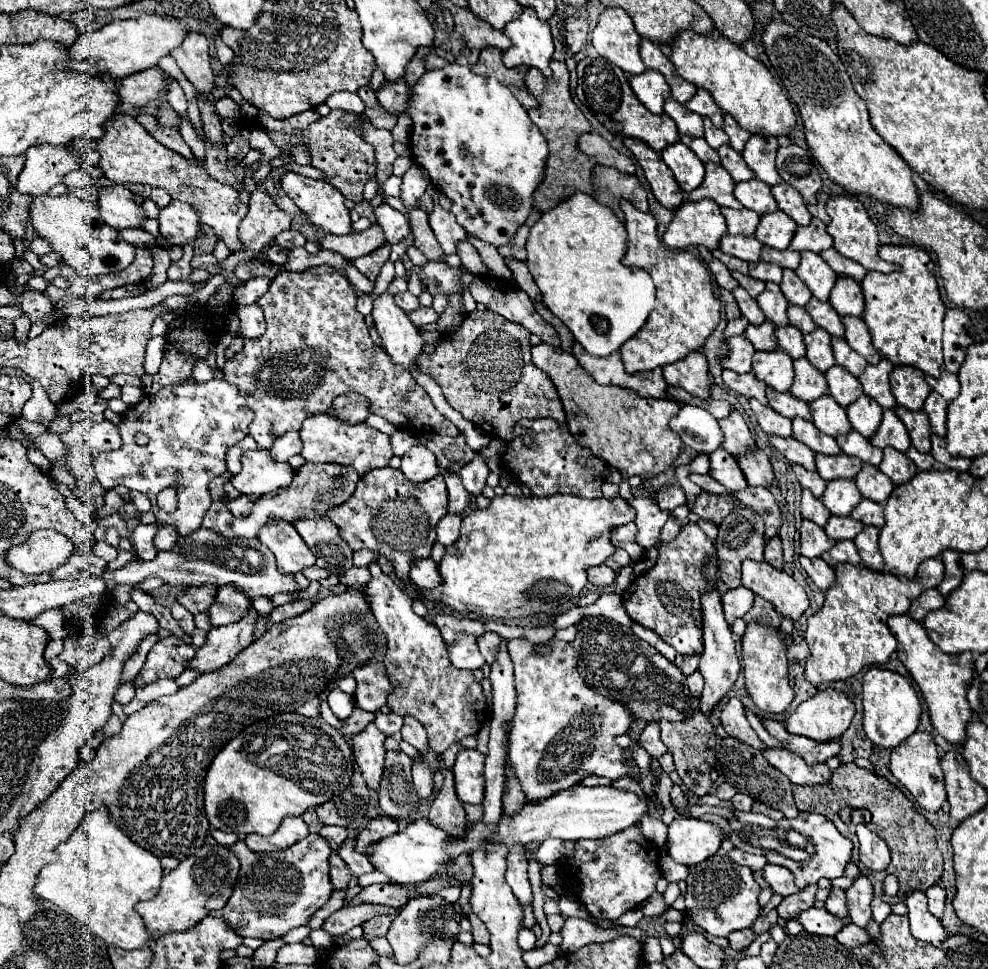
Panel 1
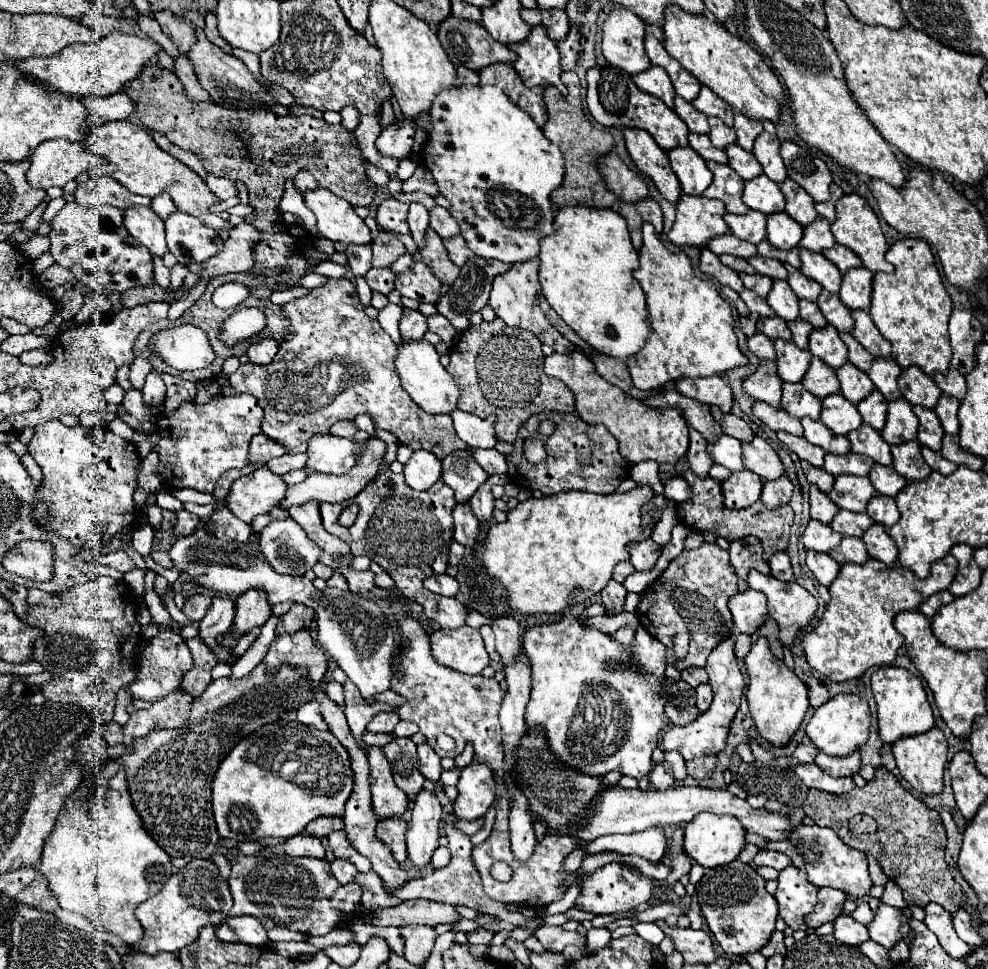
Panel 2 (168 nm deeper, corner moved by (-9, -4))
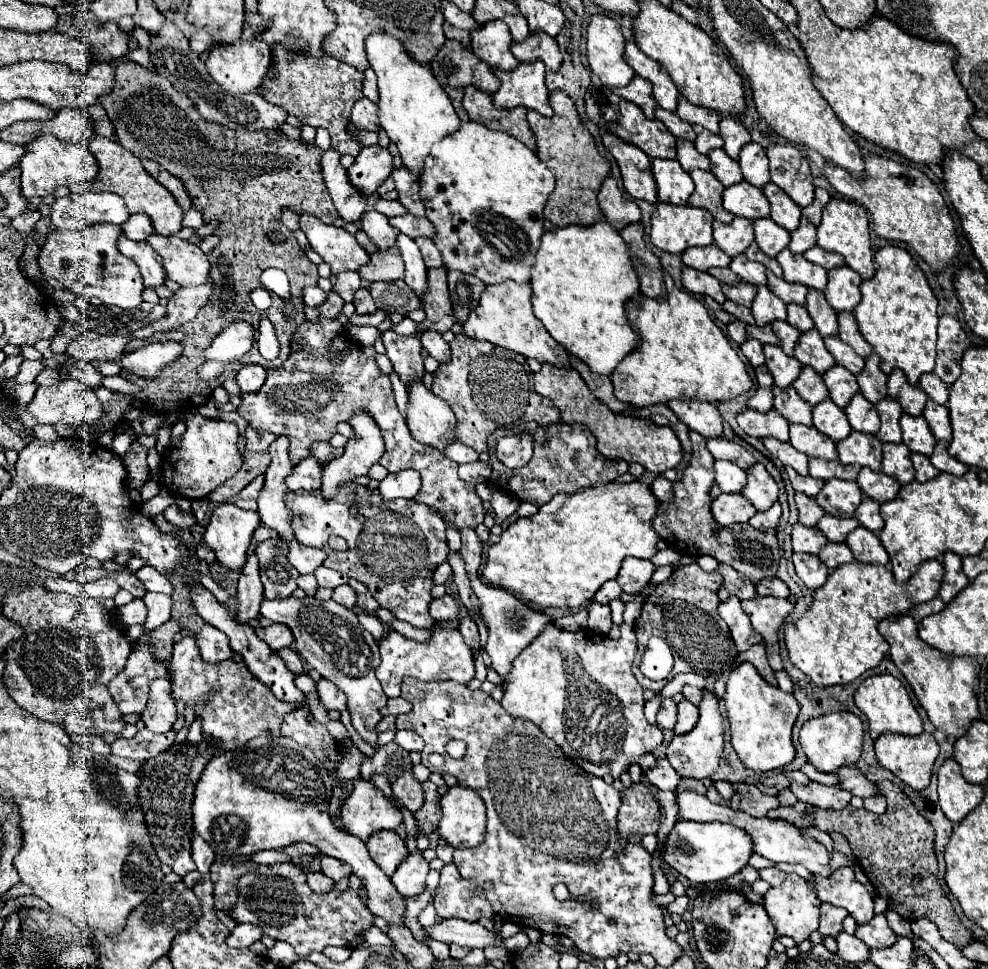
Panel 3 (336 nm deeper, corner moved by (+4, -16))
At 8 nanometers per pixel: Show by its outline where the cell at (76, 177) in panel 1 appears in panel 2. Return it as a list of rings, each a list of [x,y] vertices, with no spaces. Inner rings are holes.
[[[109,176],[91,178],[83,184],[79,184],[73,196],[75,196],[75,202],[83,208],[107,204],[107,206],[125,210],[131,206],[149,206],[151,204],[151,198],[131,194],[123,184],[119,184],[117,180],[113,180]]]

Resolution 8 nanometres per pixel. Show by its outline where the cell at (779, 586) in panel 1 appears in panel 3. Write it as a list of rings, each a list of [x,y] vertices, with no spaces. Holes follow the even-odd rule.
[[[752,598],[742,602],[744,612],[750,616],[752,626],[762,634],[768,660],[772,670],[782,670],[782,660],[778,652],[778,630],[784,622],[784,618],[794,610],[794,604],[784,598]]]

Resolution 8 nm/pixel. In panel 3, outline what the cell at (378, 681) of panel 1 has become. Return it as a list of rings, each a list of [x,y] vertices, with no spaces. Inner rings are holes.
[[[394,698],[394,700],[388,700],[388,704],[380,710],[380,714],[382,714],[382,716],[388,716],[388,714],[398,716],[398,714],[406,714],[410,708],[412,708],[412,706],[410,706],[404,698]]]

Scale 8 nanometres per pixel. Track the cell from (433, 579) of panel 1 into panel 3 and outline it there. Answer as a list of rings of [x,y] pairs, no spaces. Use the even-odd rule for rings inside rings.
[[[442,596],[442,598],[432,598],[430,602],[430,616],[440,622],[448,618],[458,618],[458,604],[452,596]]]

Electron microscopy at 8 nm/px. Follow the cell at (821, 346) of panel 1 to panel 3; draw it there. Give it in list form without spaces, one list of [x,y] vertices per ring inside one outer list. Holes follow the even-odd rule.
[[[808,330],[800,334],[798,344],[794,348],[794,358],[802,362],[804,366],[814,368],[818,374],[824,374],[828,368],[832,368],[836,362],[832,354],[826,350],[822,336],[816,330]]]

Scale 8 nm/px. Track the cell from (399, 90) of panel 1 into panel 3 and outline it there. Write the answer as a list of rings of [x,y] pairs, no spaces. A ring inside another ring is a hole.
[[[362,148],[354,164],[348,168],[350,182],[364,194],[374,194],[376,188],[392,172],[392,154],[386,148]]]

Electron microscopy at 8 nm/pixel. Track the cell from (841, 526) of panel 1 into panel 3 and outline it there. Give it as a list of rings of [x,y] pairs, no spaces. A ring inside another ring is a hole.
[[[826,514],[820,522],[818,522],[820,532],[830,540],[830,542],[846,542],[846,536],[858,528],[858,522],[854,518],[836,518]]]

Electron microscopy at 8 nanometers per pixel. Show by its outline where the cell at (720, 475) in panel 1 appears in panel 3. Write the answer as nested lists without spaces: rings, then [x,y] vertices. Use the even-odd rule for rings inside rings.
[[[732,492],[720,494],[712,502],[712,514],[718,524],[730,526],[734,522],[748,522],[756,514],[756,508],[752,508],[752,504],[740,492]]]

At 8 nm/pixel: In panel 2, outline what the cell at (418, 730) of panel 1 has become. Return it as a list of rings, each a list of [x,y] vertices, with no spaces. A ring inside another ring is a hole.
[[[429,744],[419,746],[419,762],[421,762],[421,768],[419,768],[421,774],[431,782],[439,782],[441,762],[439,762],[439,756],[433,752],[433,748]]]

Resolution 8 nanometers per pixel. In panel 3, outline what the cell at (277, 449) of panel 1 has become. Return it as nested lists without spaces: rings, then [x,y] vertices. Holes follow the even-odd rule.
[[[256,476],[256,480],[252,480],[242,492],[240,492],[240,498],[244,498],[244,500],[248,500],[248,498],[258,498],[258,494],[260,494],[260,490],[264,488],[264,476]]]

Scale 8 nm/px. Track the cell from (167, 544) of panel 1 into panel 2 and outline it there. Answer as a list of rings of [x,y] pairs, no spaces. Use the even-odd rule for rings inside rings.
[[[181,510],[181,512],[177,512],[177,524],[173,528],[173,534],[177,534],[177,536],[193,534],[193,530],[197,528],[197,524],[199,524],[199,516],[189,514],[187,510]]]

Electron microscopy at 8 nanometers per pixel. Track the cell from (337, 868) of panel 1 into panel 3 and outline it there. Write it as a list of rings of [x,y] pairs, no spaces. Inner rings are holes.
[[[308,872],[308,886],[314,890],[314,892],[328,892],[328,890],[332,890],[334,888],[334,882],[328,878],[328,876],[324,876],[322,872]]]

